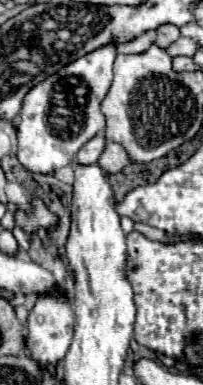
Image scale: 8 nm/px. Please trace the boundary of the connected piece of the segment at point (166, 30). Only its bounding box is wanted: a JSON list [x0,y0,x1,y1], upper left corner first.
[154,24,180,48]

